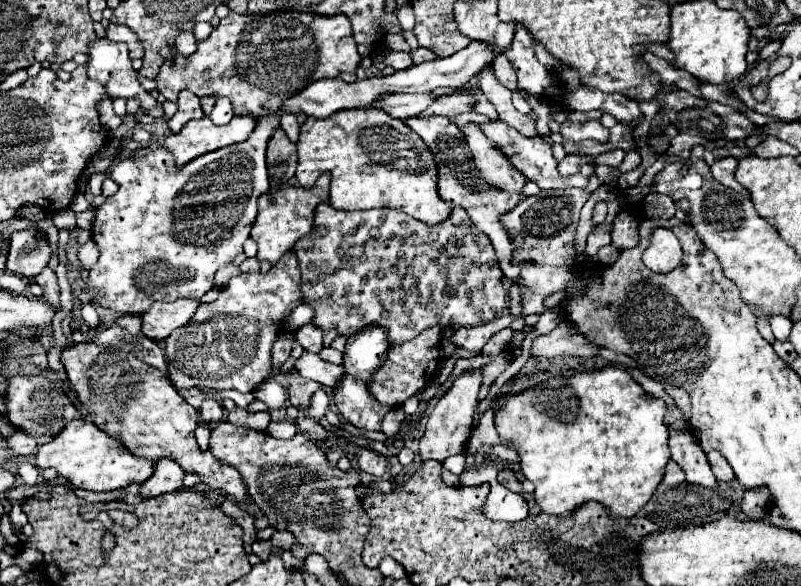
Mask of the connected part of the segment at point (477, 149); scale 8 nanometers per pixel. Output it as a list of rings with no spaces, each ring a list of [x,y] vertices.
[[[467,124],[467,126],[463,126],[461,132],[465,134],[465,140],[473,152],[475,166],[487,184],[491,184],[493,188],[499,188],[507,194],[523,192],[523,188],[527,184],[525,176],[521,176],[521,172],[517,172],[509,164],[509,160],[505,160],[505,156],[501,156],[501,152],[497,152],[497,148],[493,148],[493,144],[489,144],[485,134],[477,126]]]

